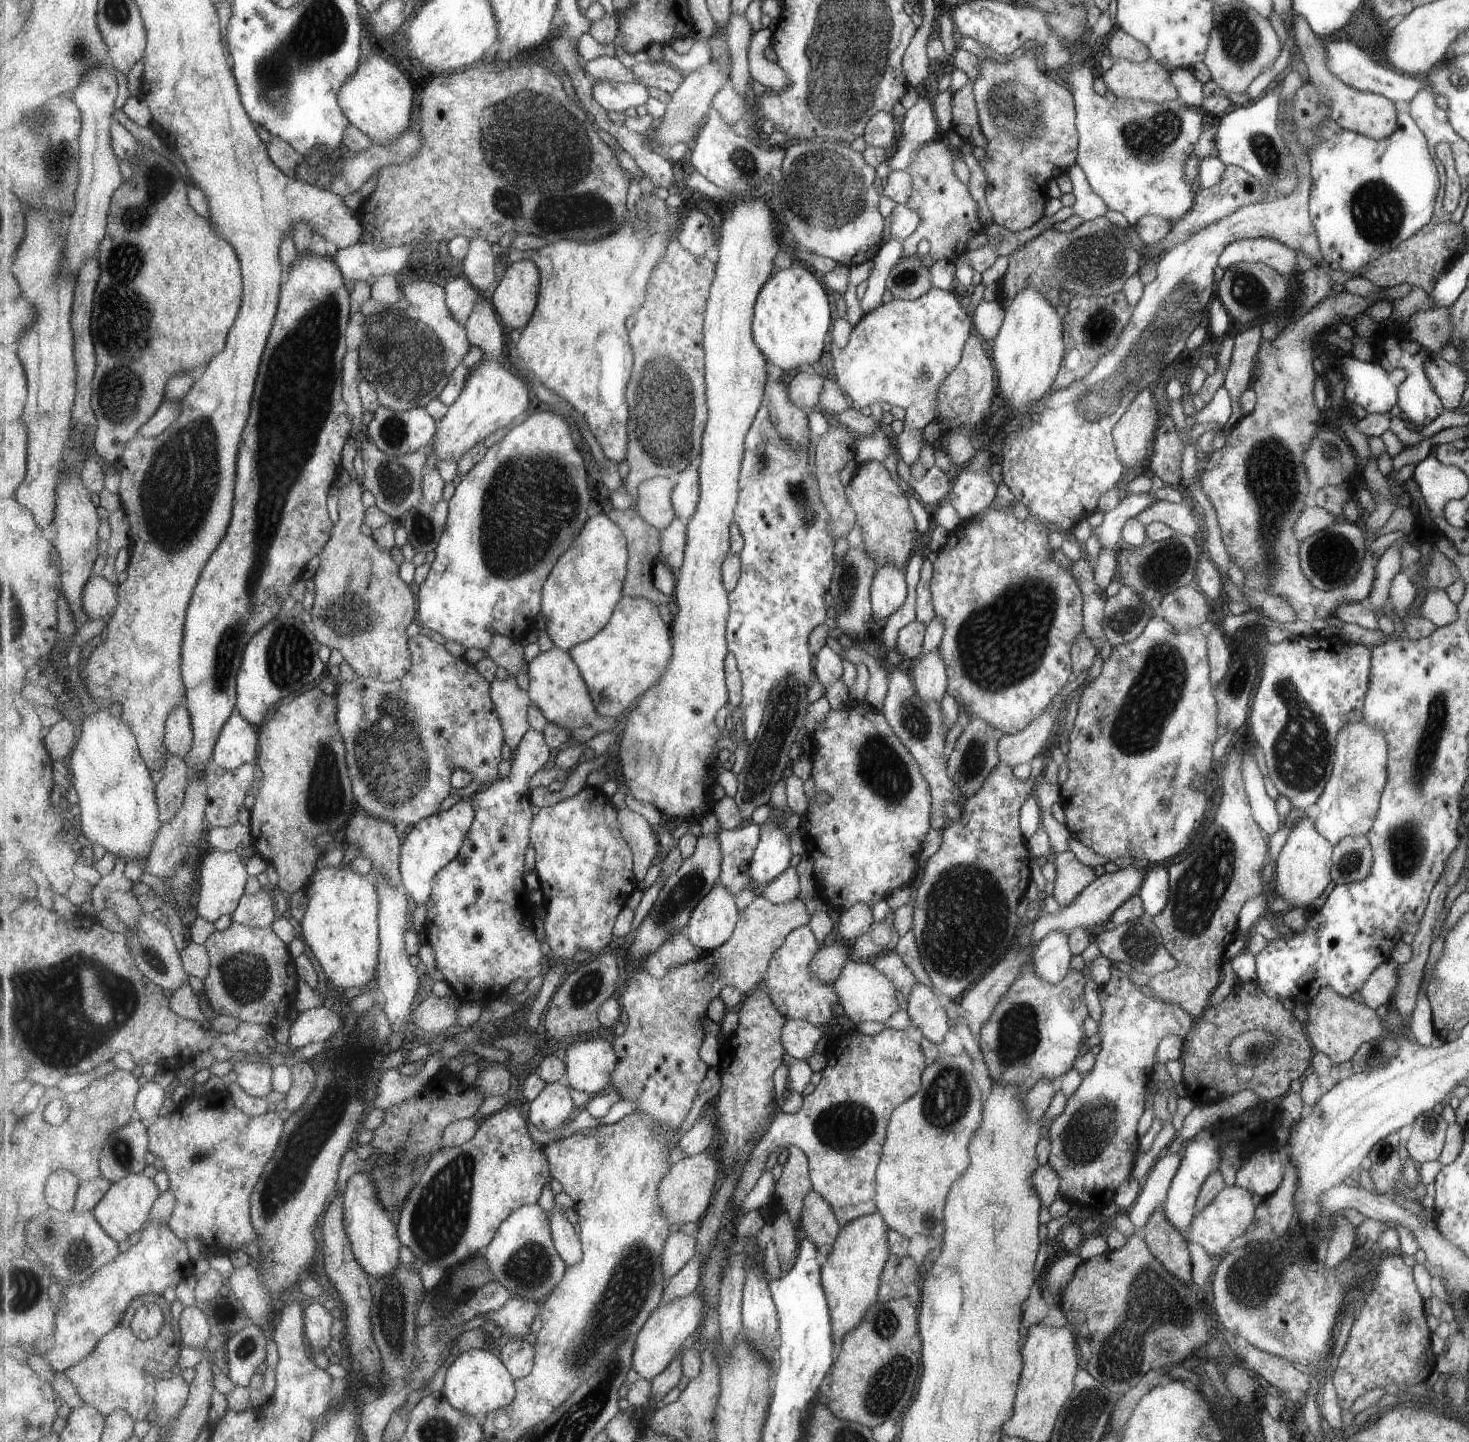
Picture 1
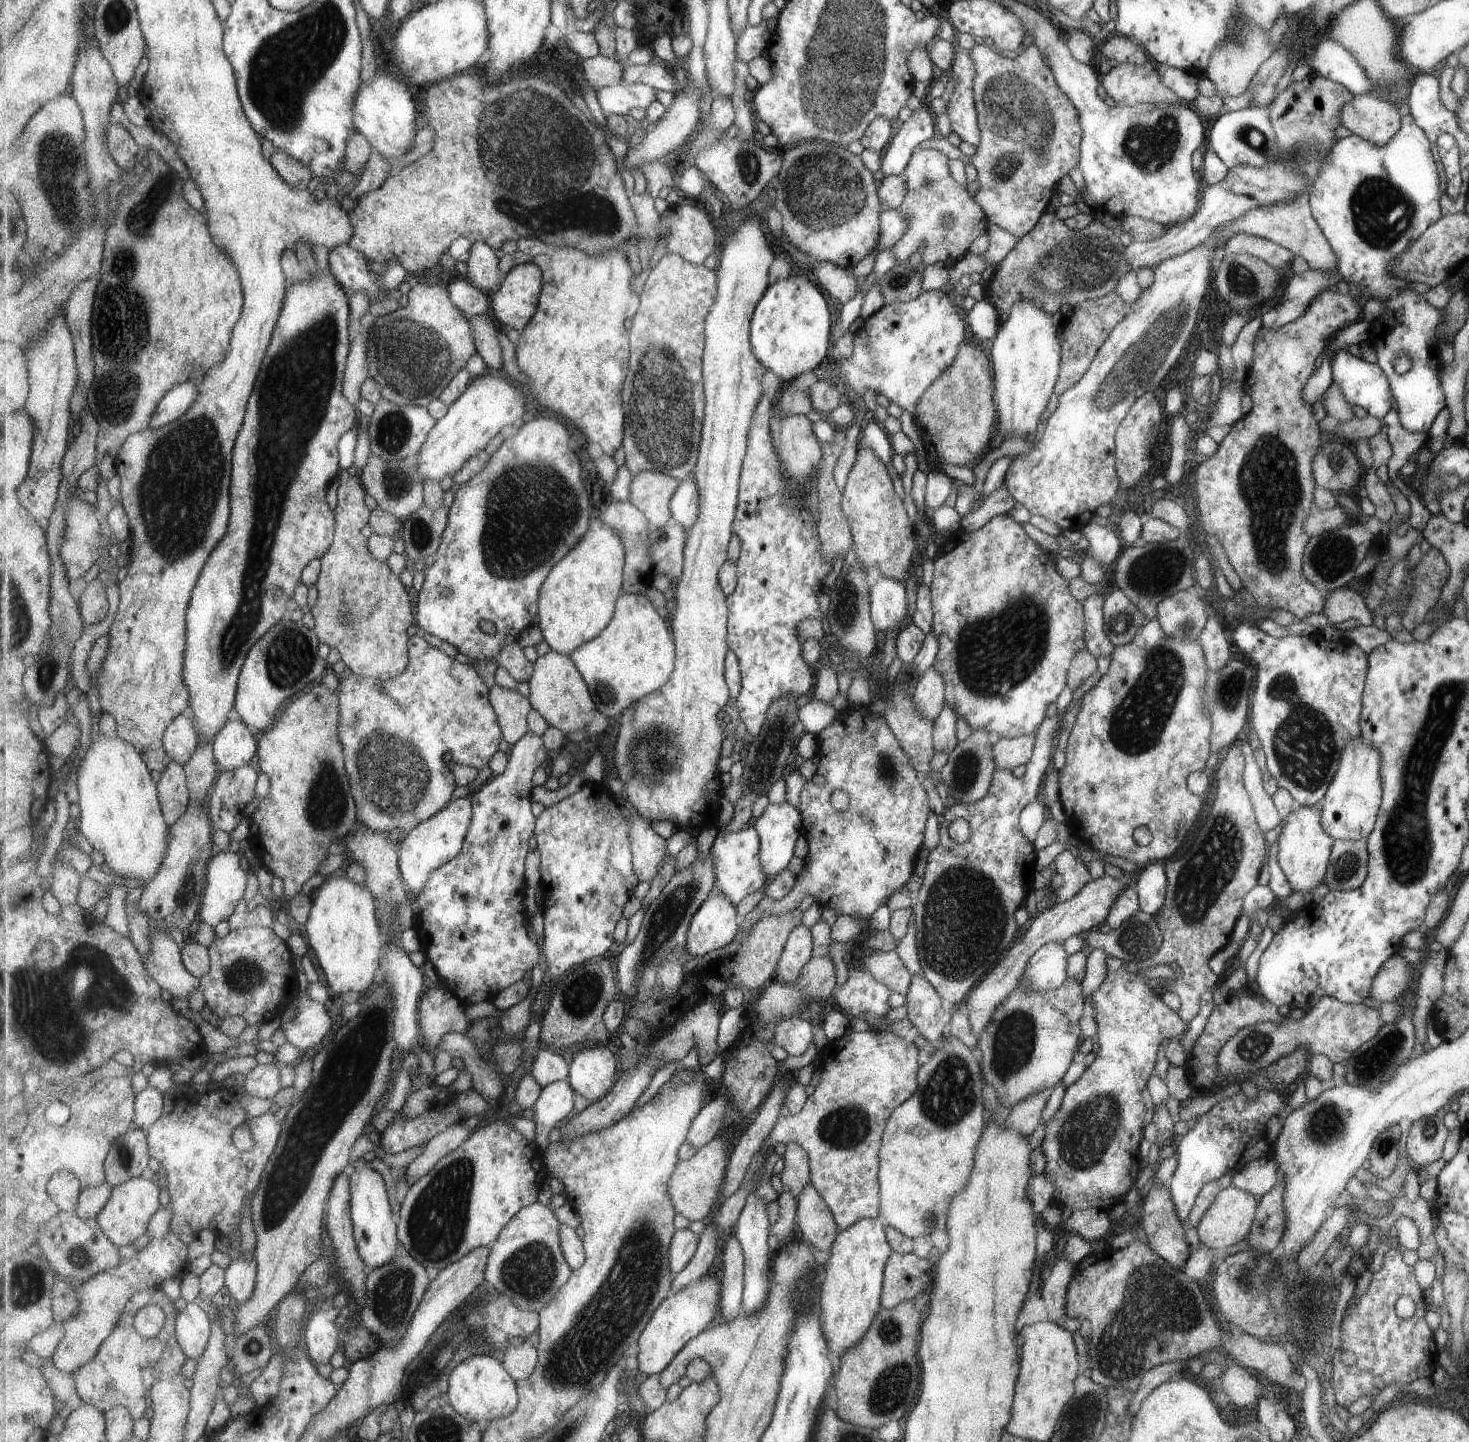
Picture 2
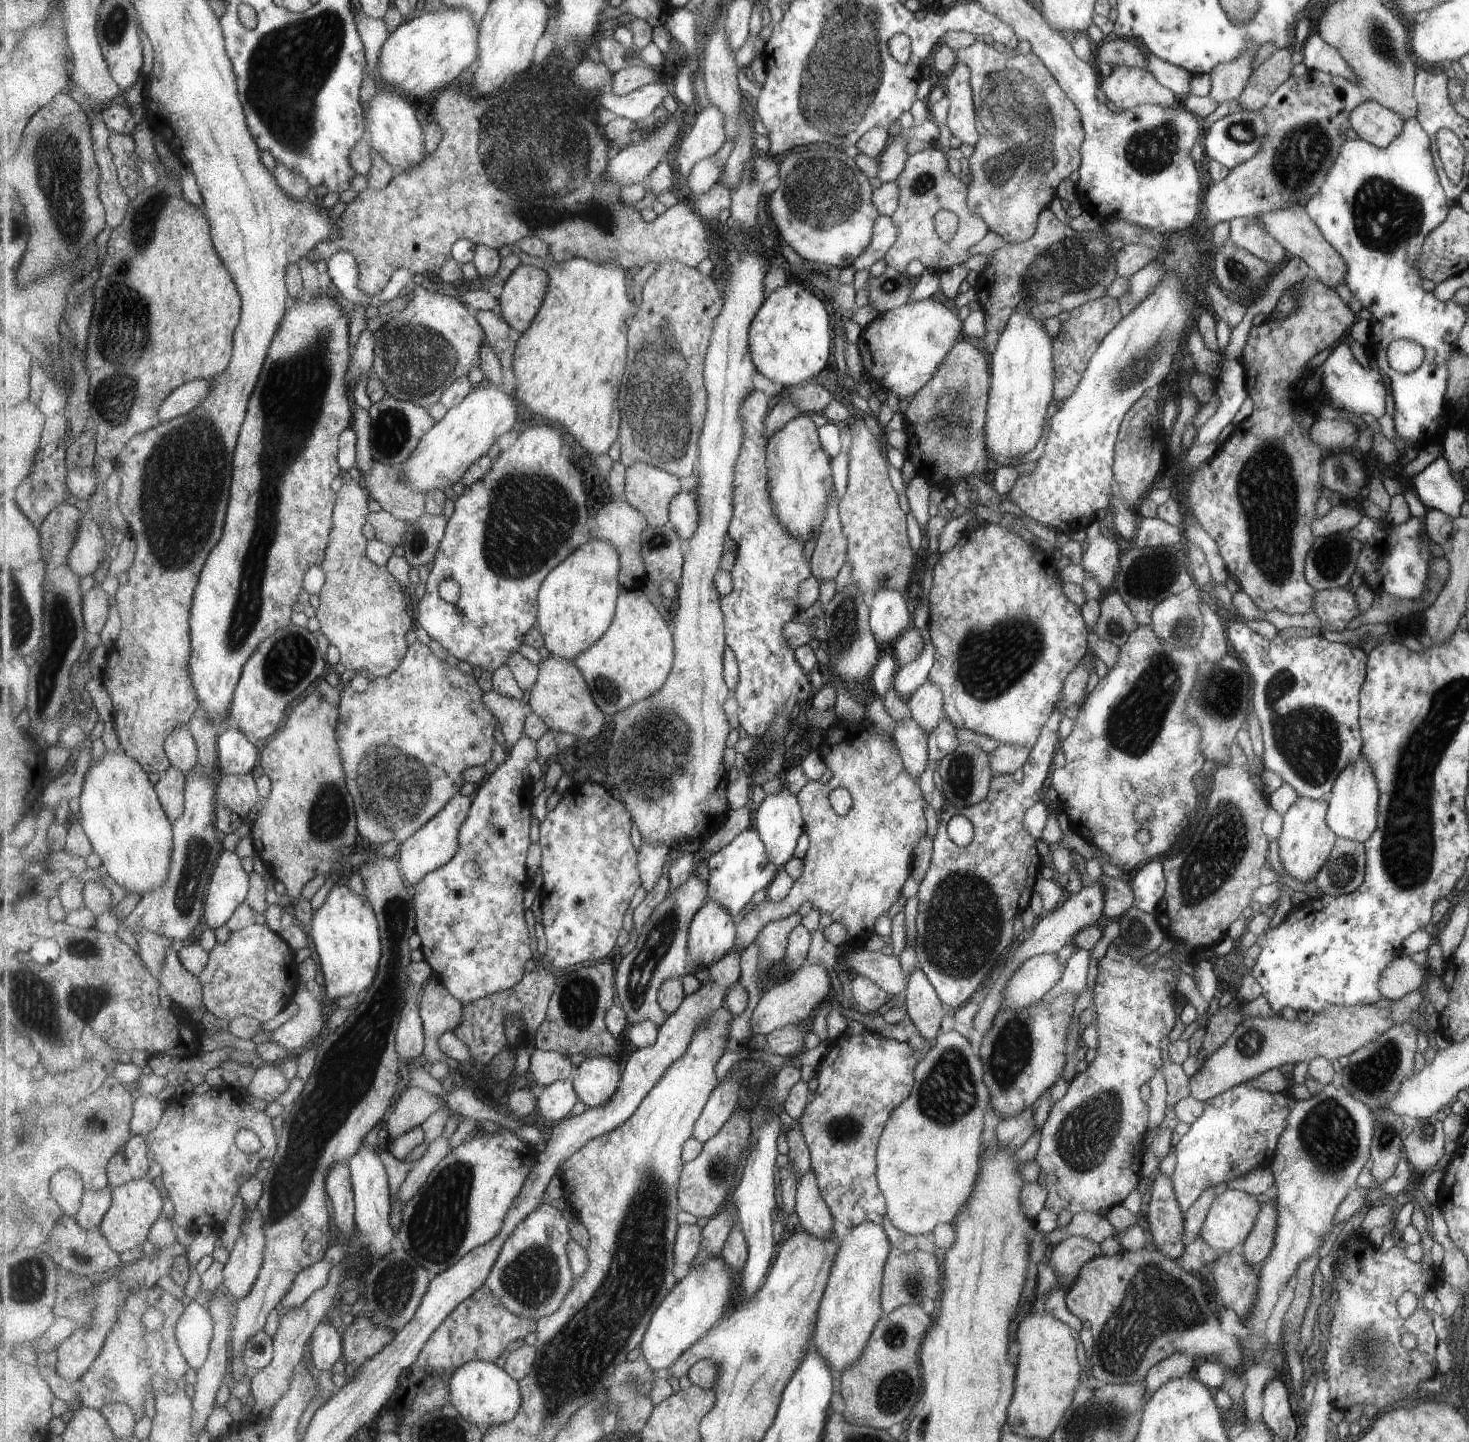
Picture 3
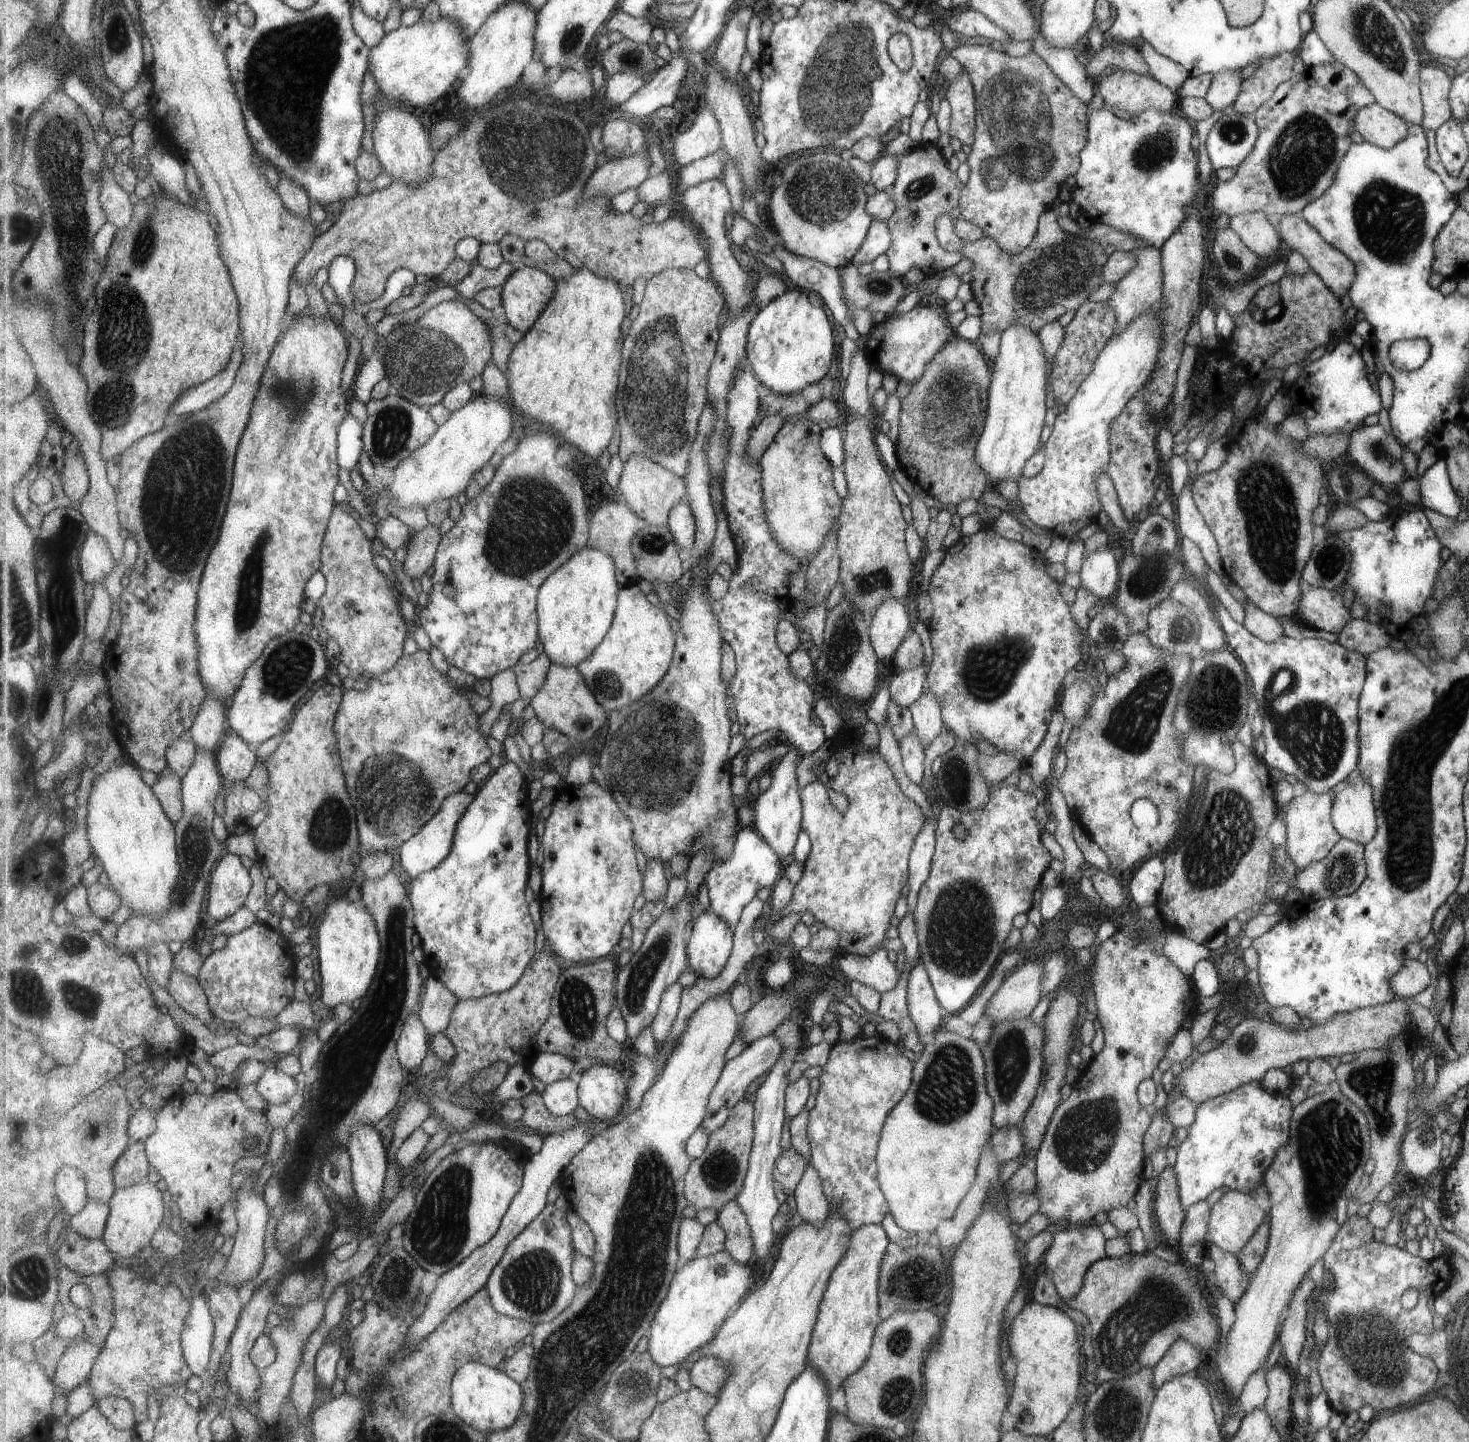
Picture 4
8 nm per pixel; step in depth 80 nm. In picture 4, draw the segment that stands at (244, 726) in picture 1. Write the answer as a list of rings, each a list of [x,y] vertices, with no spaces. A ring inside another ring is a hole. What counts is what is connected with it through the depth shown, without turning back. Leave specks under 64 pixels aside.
[[[239,734],[222,738],[217,758],[225,783],[246,780],[256,770],[257,754]]]

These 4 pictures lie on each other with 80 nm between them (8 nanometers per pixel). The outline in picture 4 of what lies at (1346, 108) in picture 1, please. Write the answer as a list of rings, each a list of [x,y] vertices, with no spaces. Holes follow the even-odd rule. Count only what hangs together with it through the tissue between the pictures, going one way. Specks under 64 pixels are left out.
[[[1377,102],[1357,110],[1353,128],[1364,141],[1383,149],[1396,146],[1408,134],[1408,124]]]

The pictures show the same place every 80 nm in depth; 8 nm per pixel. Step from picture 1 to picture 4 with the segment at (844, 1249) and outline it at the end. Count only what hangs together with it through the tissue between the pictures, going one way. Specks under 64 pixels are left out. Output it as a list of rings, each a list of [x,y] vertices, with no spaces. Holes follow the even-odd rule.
[[[865,1224],[851,1232],[849,1247],[845,1250],[841,1261],[837,1262],[831,1277],[828,1279],[827,1289],[824,1291],[823,1300],[820,1302],[816,1325],[812,1330],[811,1345],[808,1347],[806,1364],[815,1368],[821,1378],[828,1383],[829,1392],[841,1387],[846,1377],[857,1373],[864,1366],[872,1347],[872,1338],[875,1336],[876,1327],[880,1325],[880,1266],[884,1260],[885,1250],[888,1248],[887,1232],[880,1225]]]

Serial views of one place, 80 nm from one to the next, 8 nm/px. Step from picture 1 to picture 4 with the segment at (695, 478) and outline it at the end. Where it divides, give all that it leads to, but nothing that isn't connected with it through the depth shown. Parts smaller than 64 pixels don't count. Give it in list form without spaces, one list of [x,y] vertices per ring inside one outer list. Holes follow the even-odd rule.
[[[687,495],[681,498],[679,504],[673,506],[668,526],[677,544],[682,547],[684,553],[688,553],[695,545],[698,527],[695,512],[691,508],[691,500]]]

